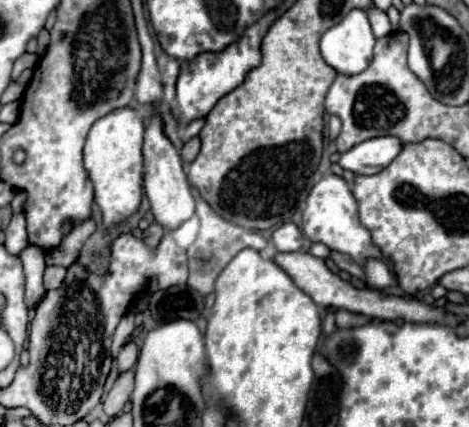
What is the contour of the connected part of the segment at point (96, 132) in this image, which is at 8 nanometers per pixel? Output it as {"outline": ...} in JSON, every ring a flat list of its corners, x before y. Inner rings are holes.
{"outline":[[120,108,100,118,88,132,86,140,86,170,94,182,94,200,102,210,102,224,106,228,118,226,128,220,134,212,138,212,142,202,142,136,144,122,132,108]]}

